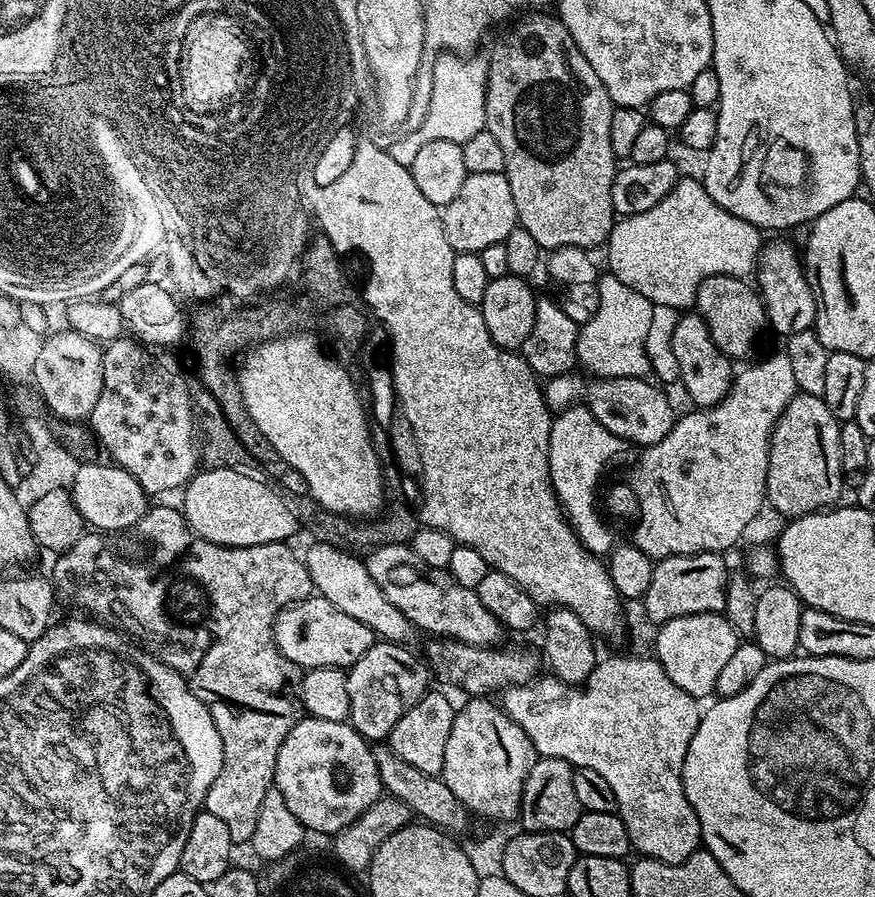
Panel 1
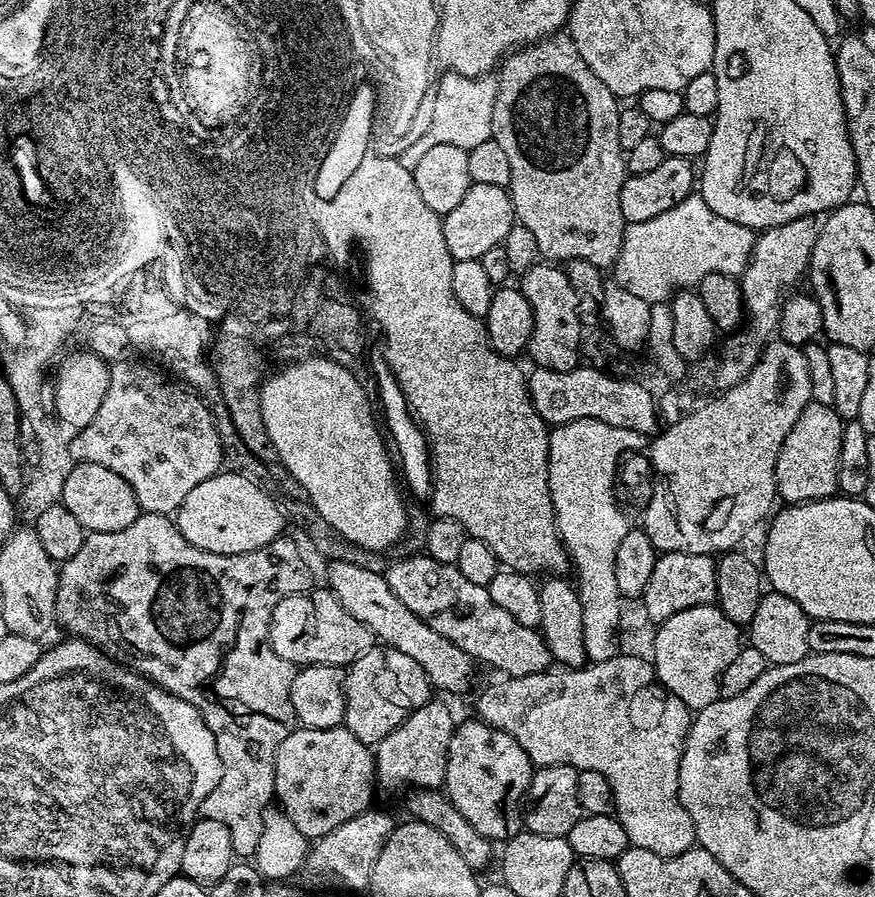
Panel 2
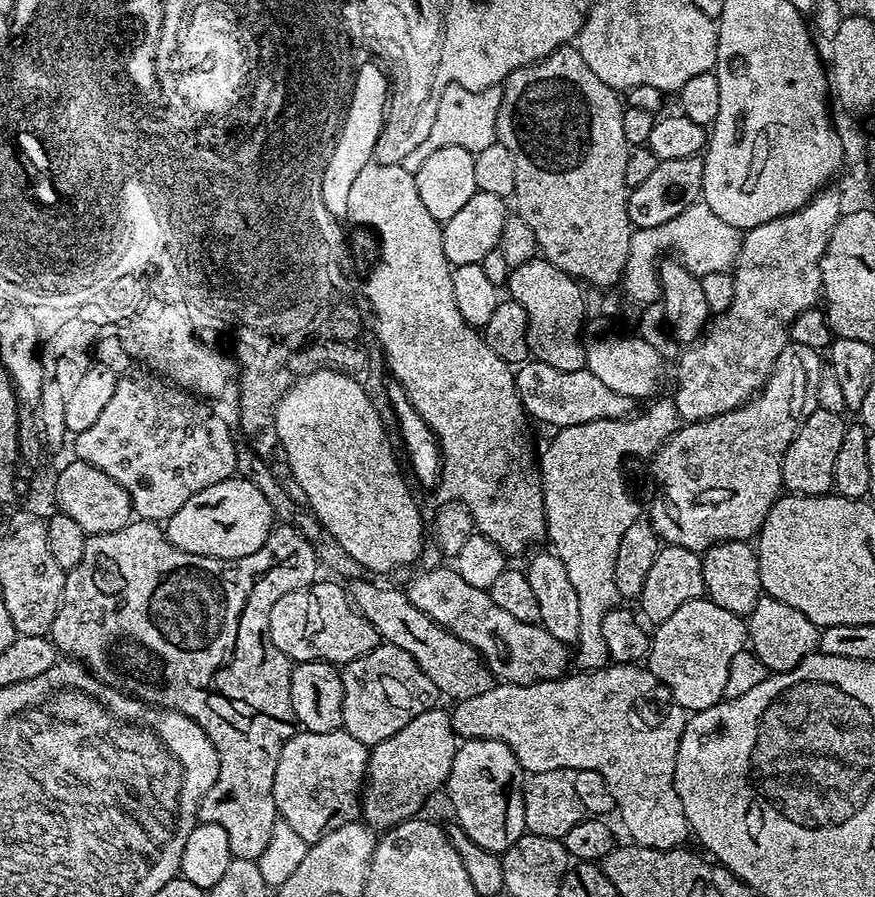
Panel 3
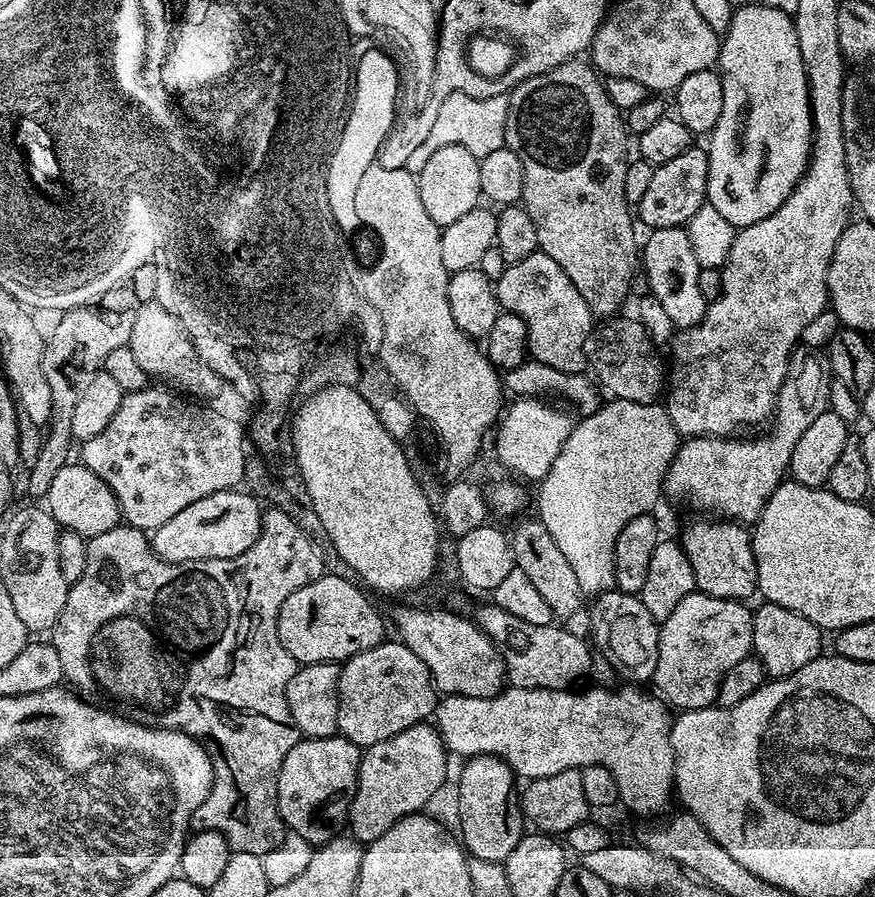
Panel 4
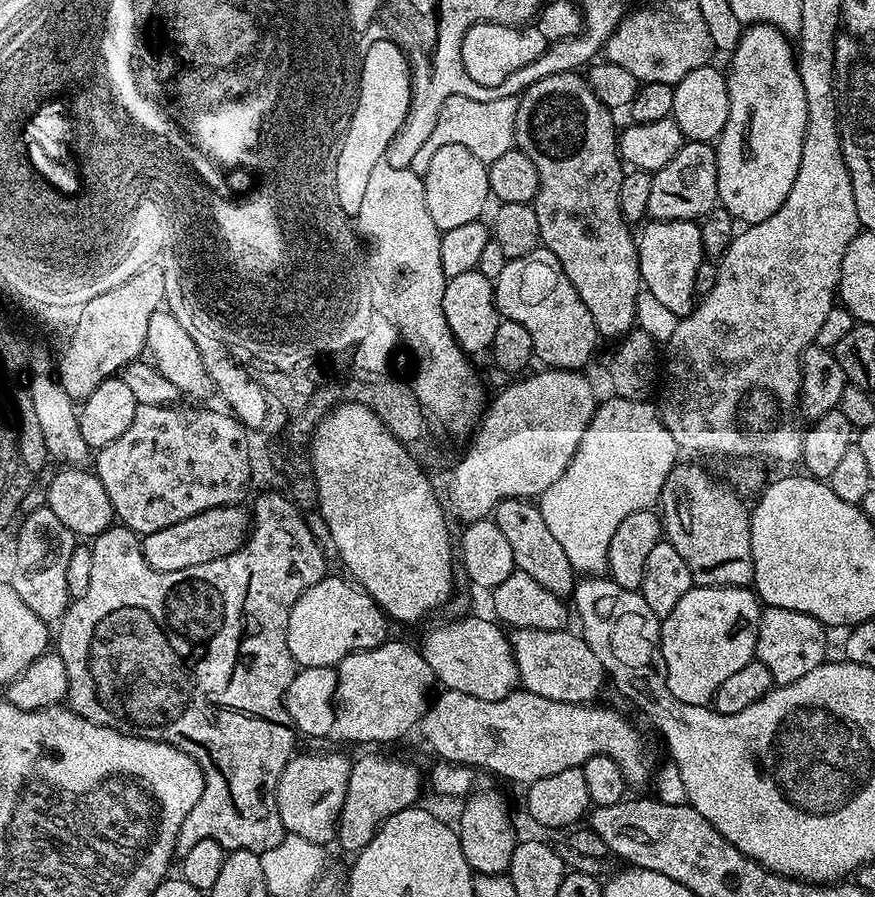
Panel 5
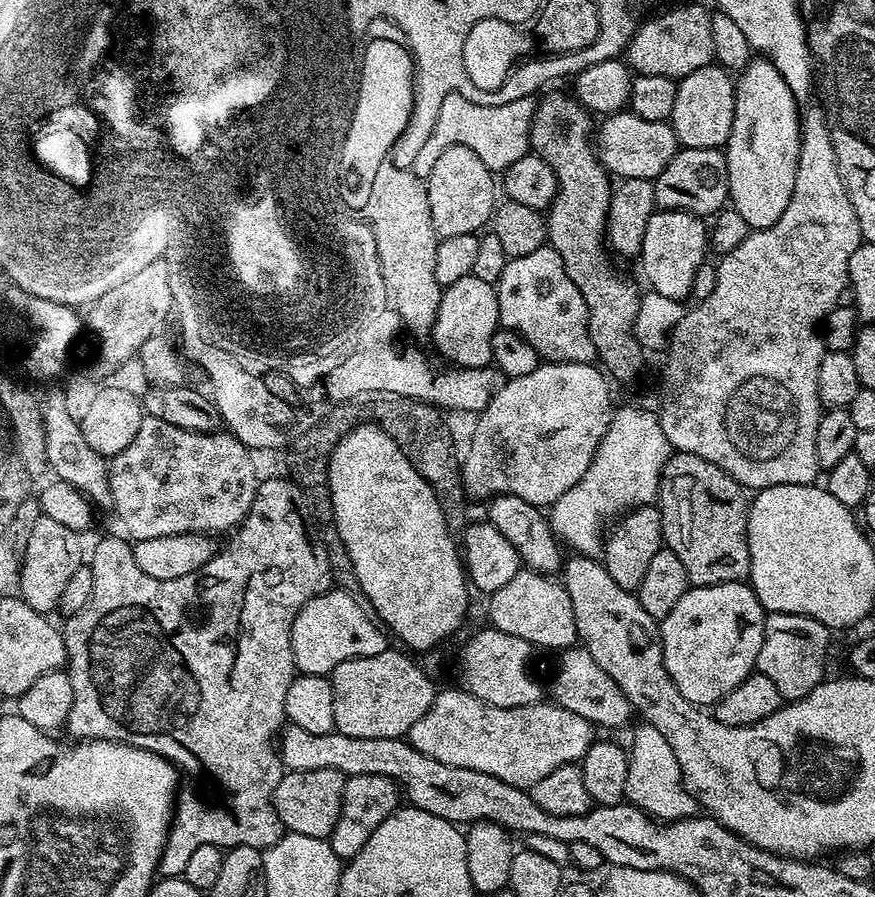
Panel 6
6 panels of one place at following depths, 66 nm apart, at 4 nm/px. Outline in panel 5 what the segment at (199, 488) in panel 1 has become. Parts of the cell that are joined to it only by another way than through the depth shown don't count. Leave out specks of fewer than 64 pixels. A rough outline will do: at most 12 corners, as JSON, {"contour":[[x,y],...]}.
{"contour":[[235,504],[202,510],[143,537],[154,570],[234,554],[250,531]]}

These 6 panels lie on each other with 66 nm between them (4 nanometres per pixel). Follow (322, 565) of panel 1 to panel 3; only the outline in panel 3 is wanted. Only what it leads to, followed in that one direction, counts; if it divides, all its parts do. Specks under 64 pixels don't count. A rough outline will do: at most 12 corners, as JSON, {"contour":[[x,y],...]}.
{"contour":[[353,579],[353,608],[452,702],[494,687],[484,659],[407,591]]}

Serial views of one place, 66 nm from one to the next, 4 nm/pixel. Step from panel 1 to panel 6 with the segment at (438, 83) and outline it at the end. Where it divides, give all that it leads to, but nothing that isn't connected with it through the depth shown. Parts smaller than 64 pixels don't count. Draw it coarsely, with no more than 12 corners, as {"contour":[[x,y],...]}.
{"contour":[[451,92],[410,171],[427,181],[450,146],[493,174],[529,155],[533,101]]}

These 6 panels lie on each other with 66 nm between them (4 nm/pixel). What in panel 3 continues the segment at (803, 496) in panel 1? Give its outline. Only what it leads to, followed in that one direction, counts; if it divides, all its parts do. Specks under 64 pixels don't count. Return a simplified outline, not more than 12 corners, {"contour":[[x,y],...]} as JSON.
{"contour":[[817,407],[782,458],[789,493],[833,491],[846,427]]}

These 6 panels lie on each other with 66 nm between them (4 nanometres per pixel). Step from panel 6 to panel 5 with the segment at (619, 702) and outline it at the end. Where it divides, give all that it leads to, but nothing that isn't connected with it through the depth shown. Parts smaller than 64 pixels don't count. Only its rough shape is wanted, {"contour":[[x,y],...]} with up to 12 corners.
{"contour":[[511,629],[519,687],[591,704],[604,684],[583,636]]}

